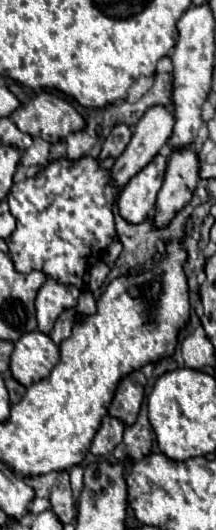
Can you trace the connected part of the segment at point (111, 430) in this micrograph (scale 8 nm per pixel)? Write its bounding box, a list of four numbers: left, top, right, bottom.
[90,414,124,456]

